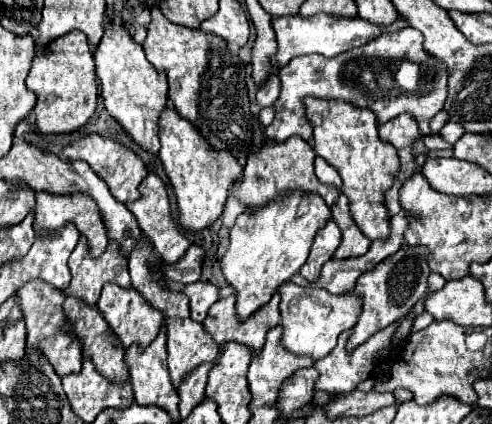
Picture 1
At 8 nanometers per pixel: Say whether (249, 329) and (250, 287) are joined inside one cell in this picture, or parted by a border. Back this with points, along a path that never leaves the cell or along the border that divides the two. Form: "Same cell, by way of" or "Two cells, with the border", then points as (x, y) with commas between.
Two cells, with the border (236, 294), (235, 307), (238, 318), (241, 321), (253, 316), (254, 312), (258, 311), (258, 308), (267, 304), (270, 300)

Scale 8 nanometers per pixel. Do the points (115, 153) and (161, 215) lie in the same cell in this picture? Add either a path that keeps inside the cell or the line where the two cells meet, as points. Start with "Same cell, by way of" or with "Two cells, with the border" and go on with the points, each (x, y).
Two cells, with the border (125, 203), (133, 202), (140, 197), (139, 185), (151, 169)

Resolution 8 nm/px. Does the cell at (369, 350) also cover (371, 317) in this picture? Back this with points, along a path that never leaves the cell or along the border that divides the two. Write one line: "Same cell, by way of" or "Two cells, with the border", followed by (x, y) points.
Two cells, with the border (353, 329), (346, 344), (346, 350), (349, 353), (352, 353), (358, 346), (364, 344), (366, 340), (369, 340), (380, 330), (399, 321)

